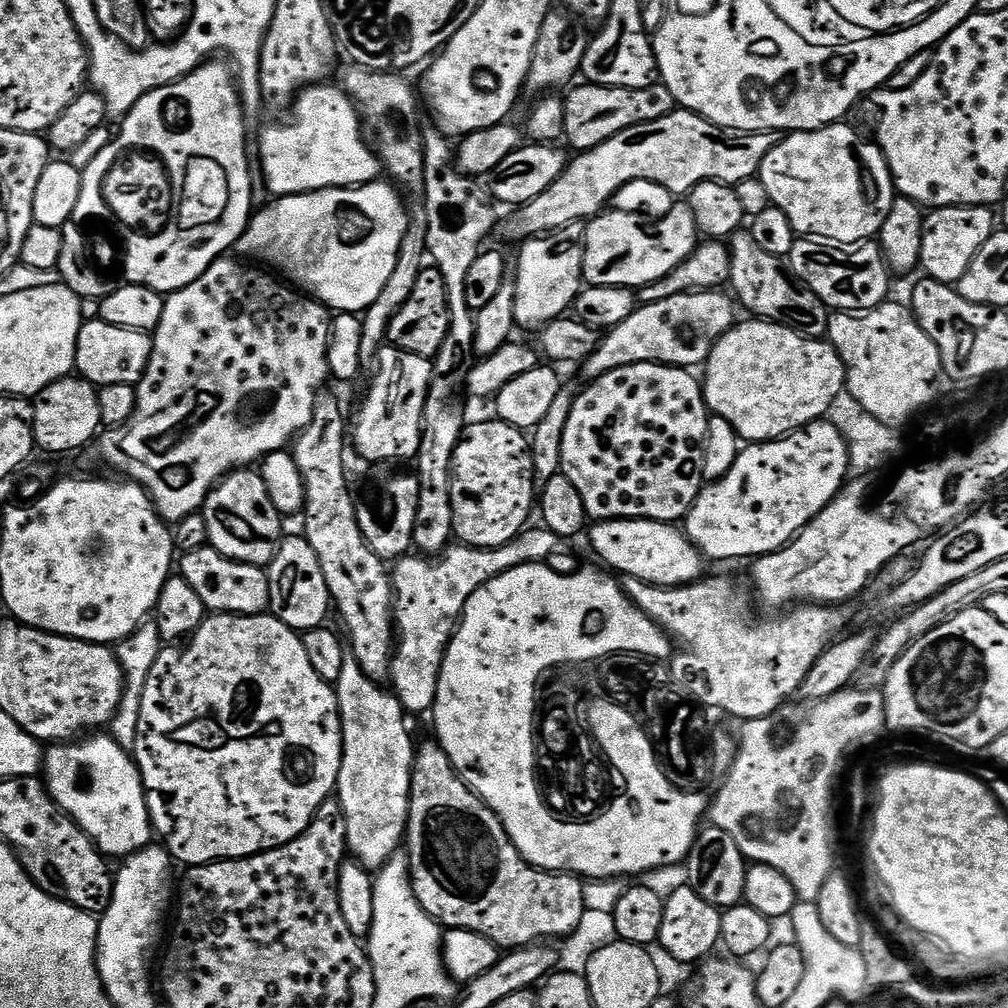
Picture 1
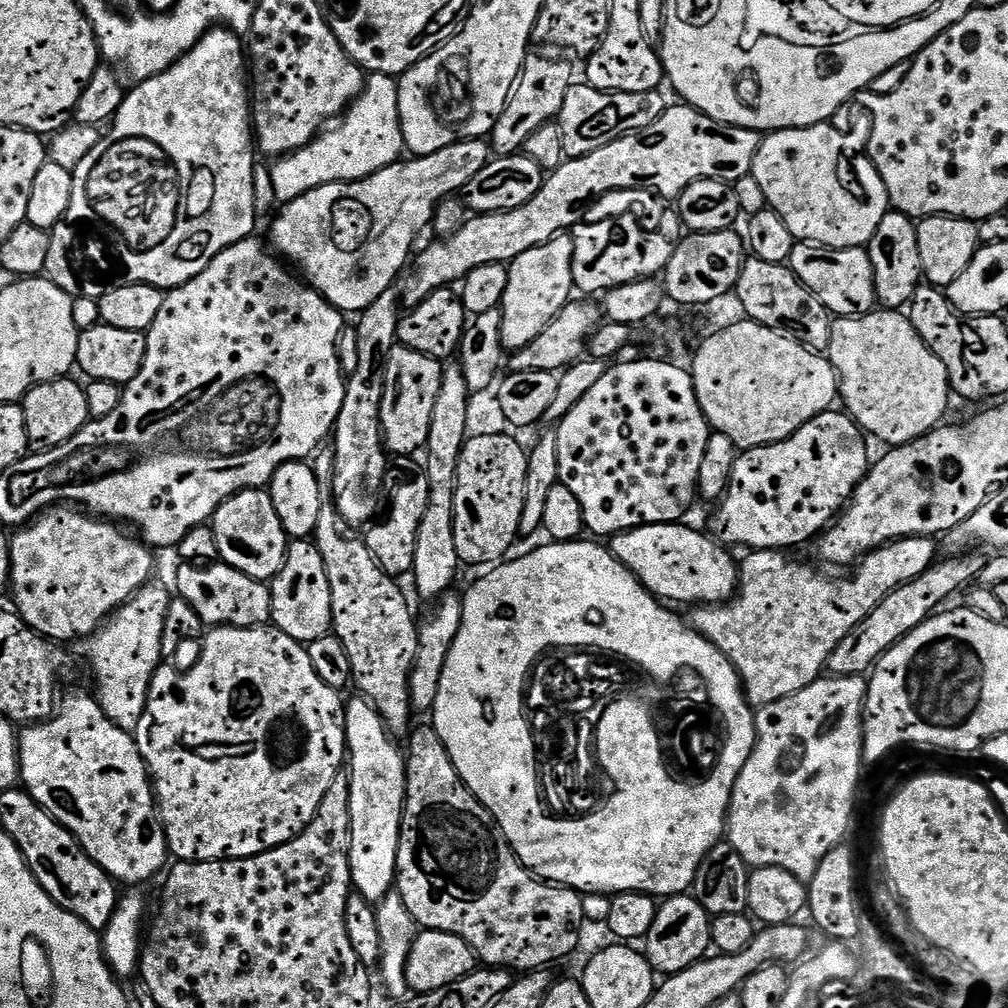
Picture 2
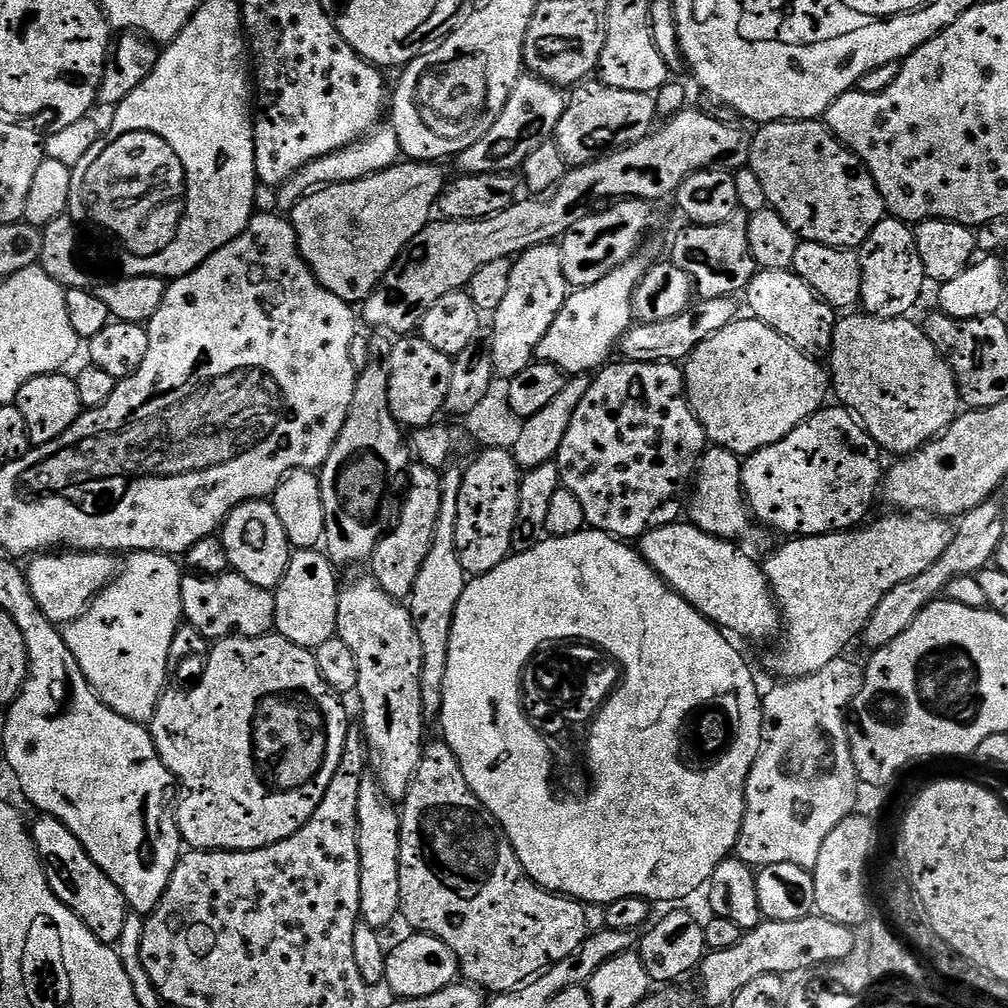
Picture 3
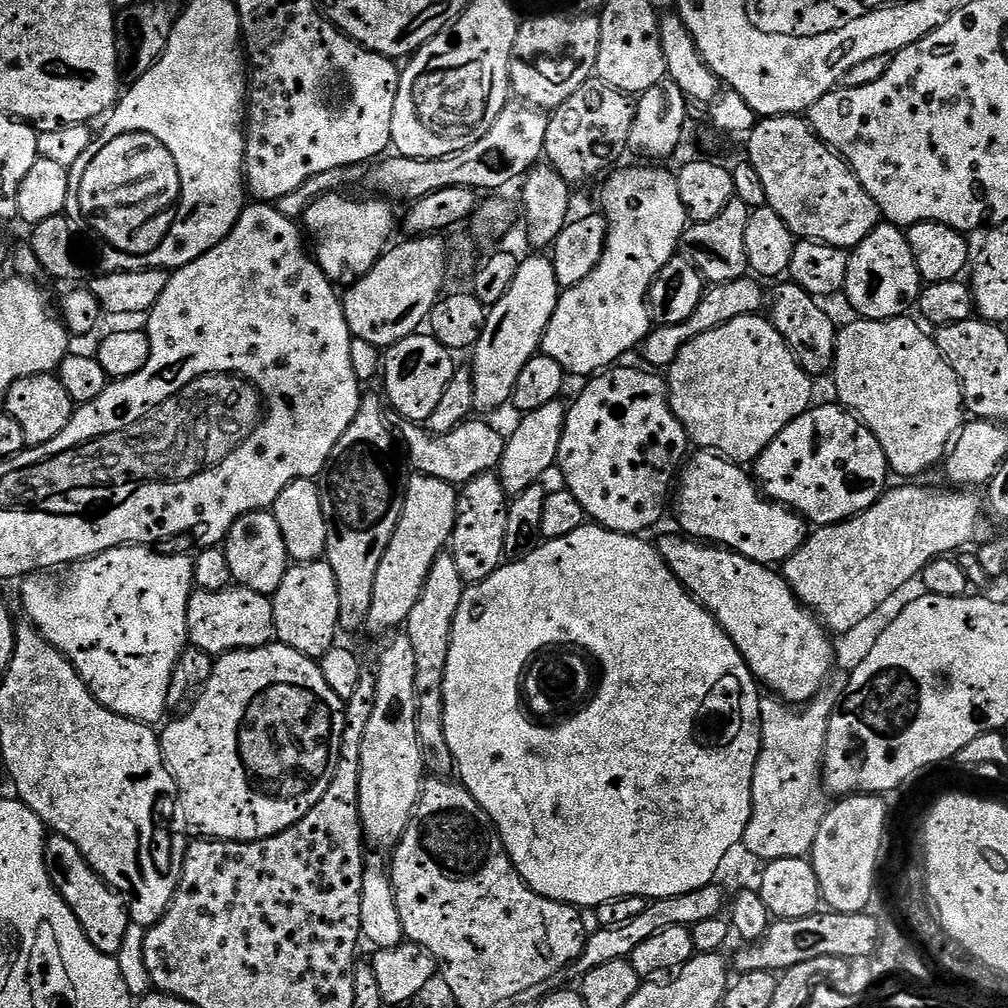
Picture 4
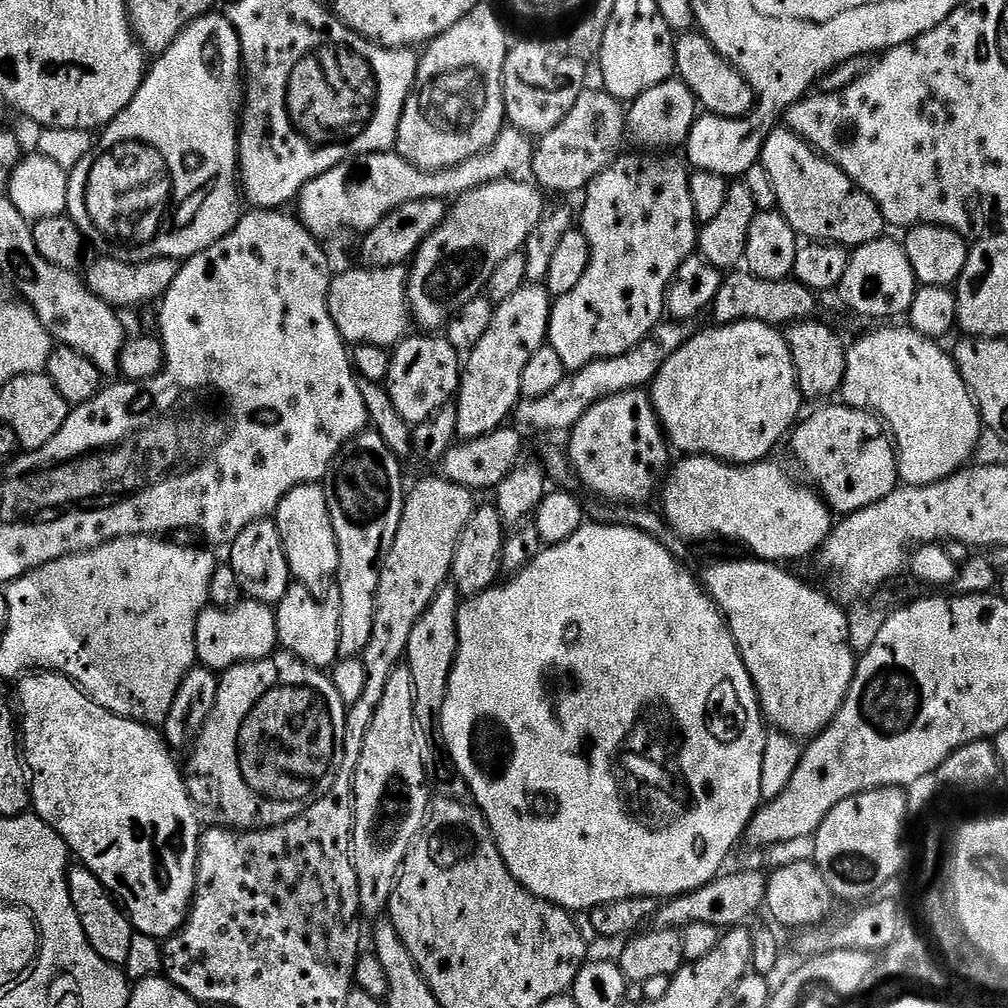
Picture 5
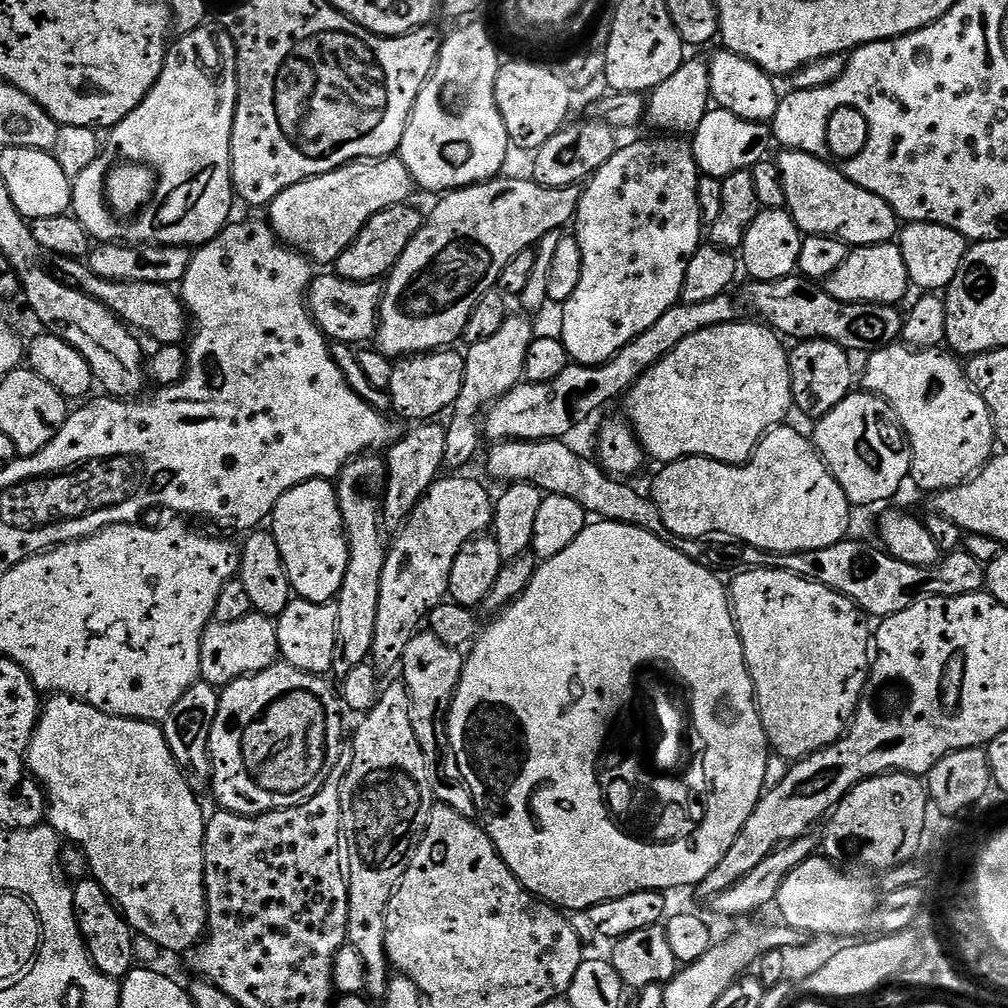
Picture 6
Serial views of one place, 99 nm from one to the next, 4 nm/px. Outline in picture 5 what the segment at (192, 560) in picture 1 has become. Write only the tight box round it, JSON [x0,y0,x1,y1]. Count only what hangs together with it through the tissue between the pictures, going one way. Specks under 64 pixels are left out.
[196,599,278,674]

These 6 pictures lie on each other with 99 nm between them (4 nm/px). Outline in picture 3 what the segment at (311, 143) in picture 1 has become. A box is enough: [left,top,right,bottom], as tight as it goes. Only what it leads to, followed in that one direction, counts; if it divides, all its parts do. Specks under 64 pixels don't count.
[279,123,401,210]

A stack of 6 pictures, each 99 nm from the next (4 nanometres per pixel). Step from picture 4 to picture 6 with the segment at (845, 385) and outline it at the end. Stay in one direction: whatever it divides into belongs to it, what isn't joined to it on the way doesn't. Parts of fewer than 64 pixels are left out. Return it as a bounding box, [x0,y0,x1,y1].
[863,342,994,494]

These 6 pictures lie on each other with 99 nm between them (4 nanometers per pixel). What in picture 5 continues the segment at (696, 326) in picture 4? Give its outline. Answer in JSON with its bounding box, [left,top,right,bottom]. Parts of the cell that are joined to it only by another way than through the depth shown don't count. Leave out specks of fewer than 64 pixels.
[710,270,817,326]

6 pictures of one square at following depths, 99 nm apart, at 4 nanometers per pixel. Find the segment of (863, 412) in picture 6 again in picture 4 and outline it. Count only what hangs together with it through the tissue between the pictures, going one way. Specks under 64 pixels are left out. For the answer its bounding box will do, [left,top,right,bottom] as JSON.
[754,403,889,526]

